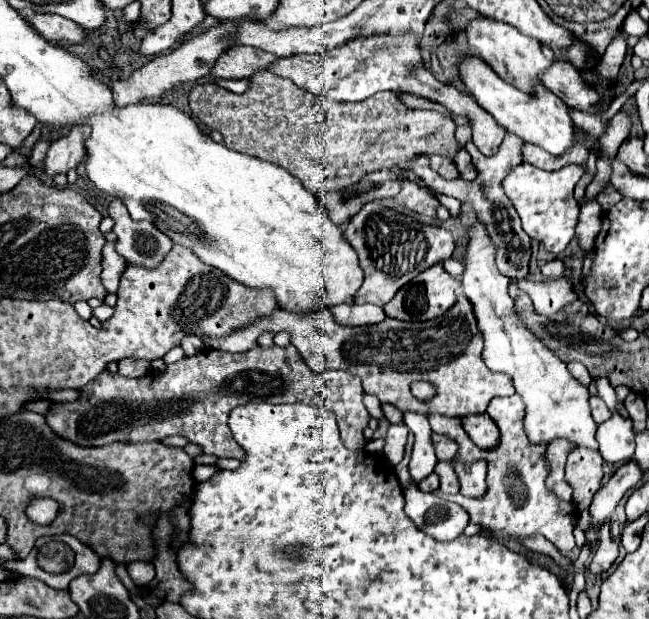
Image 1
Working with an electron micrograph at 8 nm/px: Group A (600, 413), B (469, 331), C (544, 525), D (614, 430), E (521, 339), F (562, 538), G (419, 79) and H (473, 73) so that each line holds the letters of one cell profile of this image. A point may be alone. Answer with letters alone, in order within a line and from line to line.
A
B
C F
D
E
G
H

